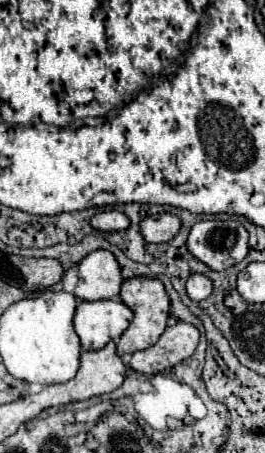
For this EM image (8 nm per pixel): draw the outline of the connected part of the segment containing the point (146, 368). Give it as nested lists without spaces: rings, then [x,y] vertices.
[[[189,322],[171,324],[157,344],[133,354],[129,366],[139,374],[159,374],[189,358],[199,344],[199,330]]]

